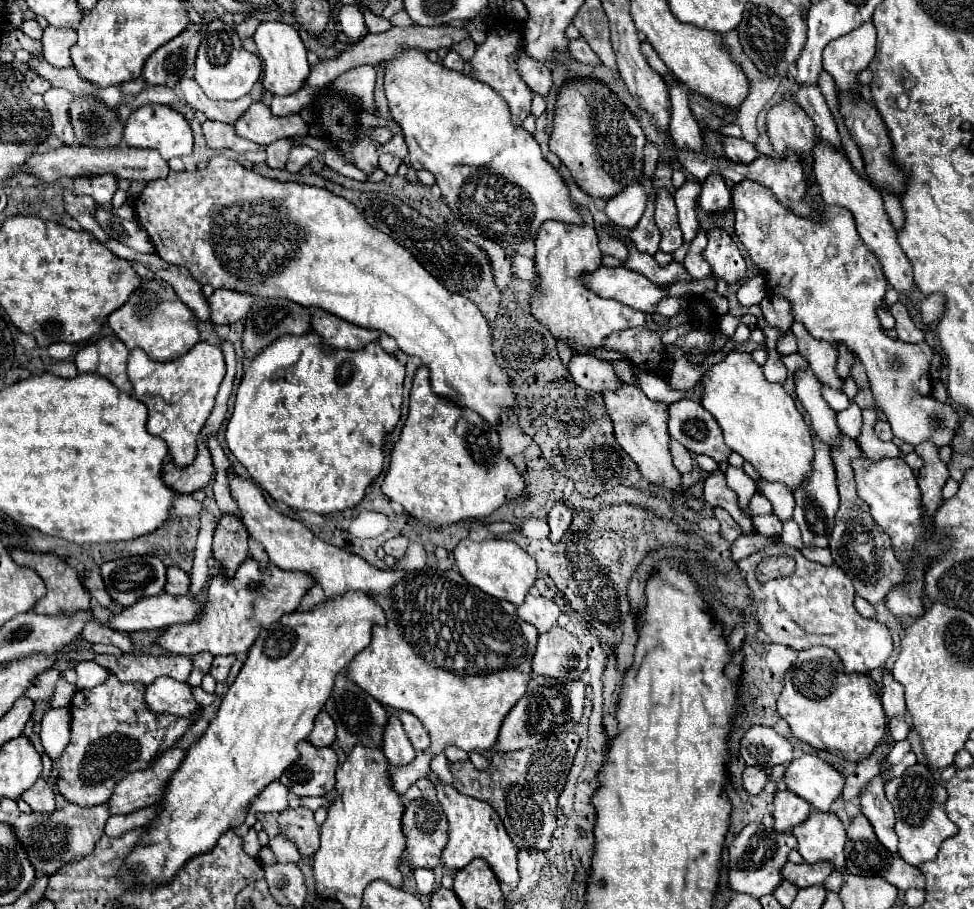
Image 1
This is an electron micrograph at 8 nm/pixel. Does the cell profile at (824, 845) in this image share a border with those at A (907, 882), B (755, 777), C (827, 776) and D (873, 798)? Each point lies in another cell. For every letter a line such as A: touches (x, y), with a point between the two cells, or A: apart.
A: touches (843, 848)
B: apart
C: touches (821, 810)
D: apart

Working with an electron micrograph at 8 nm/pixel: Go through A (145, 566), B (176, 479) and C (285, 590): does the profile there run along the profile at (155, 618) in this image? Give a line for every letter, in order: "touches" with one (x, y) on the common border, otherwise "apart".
A: touches (141, 599)
B: apart
C: touches (186, 622)

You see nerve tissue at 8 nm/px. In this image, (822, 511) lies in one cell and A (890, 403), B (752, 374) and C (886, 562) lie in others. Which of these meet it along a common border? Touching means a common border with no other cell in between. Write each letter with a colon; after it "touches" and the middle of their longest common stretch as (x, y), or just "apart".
A: apart
B: touches (812, 466)
C: touches (837, 493)

